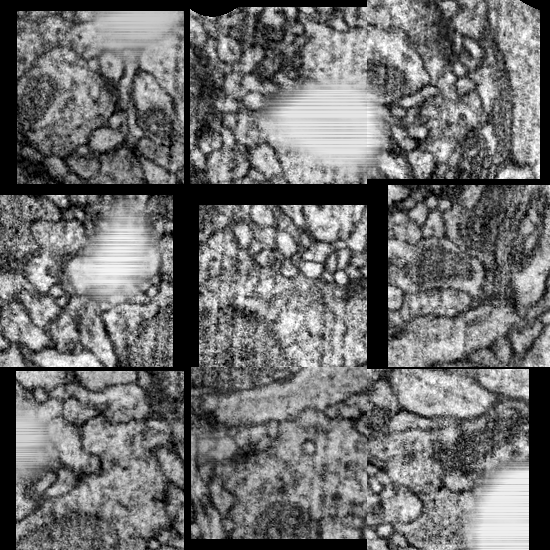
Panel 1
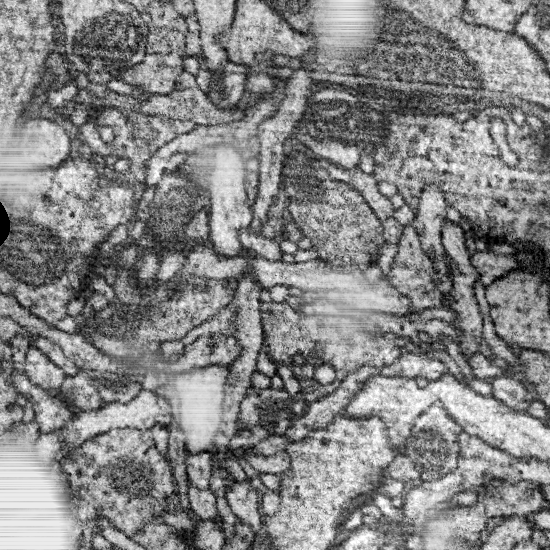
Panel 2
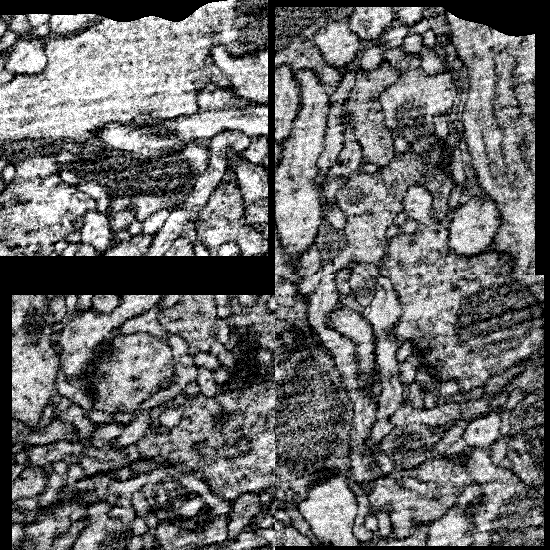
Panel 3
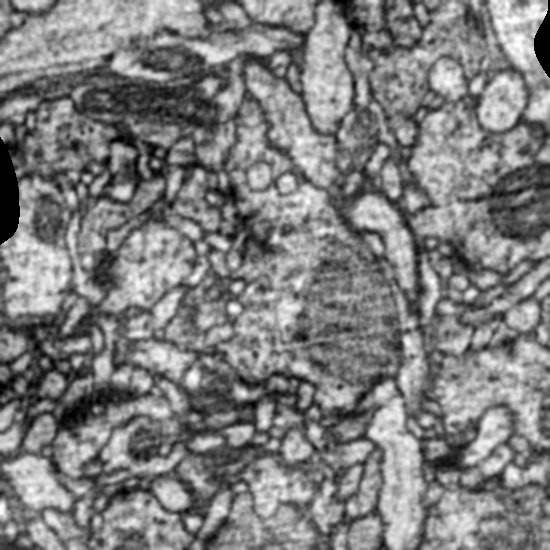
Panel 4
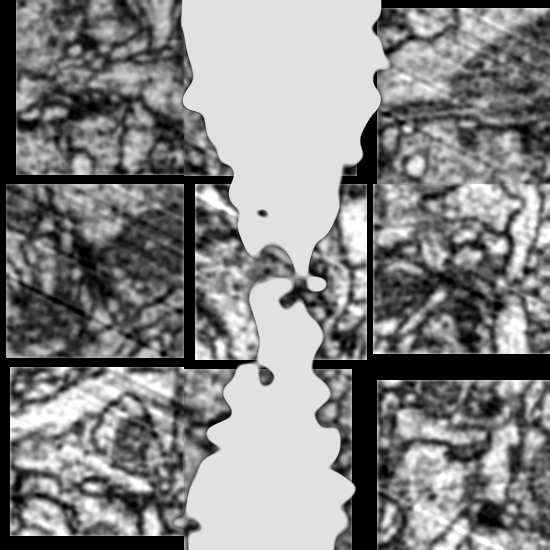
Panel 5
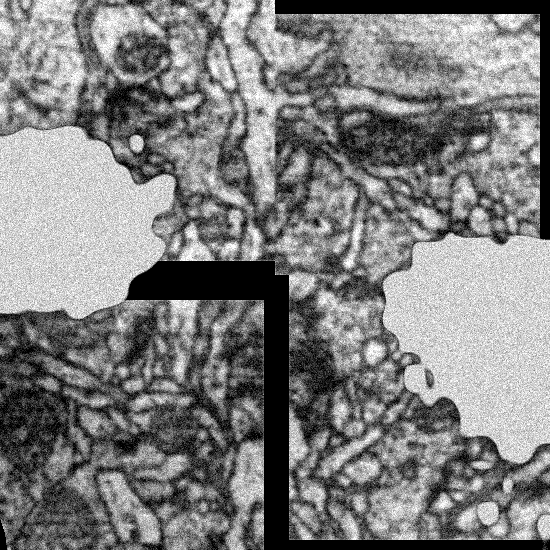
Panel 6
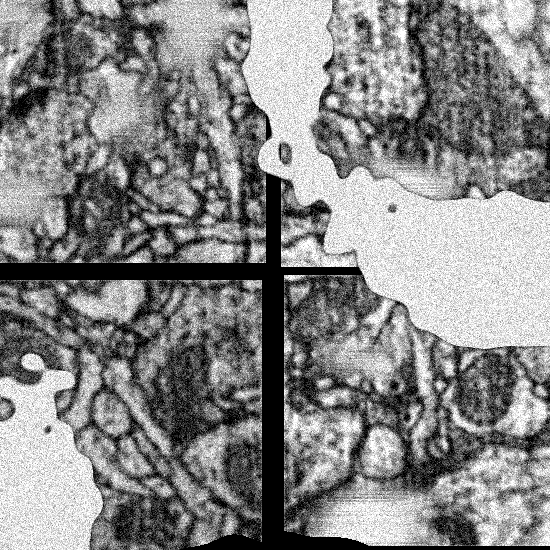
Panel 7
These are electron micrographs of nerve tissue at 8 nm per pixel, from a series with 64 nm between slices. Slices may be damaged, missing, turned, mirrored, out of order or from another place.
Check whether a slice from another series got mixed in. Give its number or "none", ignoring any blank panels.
none

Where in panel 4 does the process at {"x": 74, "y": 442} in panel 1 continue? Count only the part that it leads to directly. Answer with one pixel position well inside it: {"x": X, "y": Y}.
{"x": 497, "y": 426}

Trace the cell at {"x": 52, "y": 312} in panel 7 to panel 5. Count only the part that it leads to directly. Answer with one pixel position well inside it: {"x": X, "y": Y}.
{"x": 362, "y": 279}

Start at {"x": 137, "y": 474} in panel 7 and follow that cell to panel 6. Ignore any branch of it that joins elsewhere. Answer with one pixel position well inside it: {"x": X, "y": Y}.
{"x": 96, "y": 424}

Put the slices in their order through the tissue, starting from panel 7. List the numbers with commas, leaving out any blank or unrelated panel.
7, 2, 5, 6, 3, 4, 1

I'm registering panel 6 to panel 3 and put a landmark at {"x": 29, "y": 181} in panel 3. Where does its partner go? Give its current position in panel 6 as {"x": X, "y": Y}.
{"x": 526, "y": 136}

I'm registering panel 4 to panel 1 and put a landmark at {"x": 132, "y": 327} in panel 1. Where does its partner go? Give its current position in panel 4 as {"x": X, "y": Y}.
{"x": 335, "y": 393}

